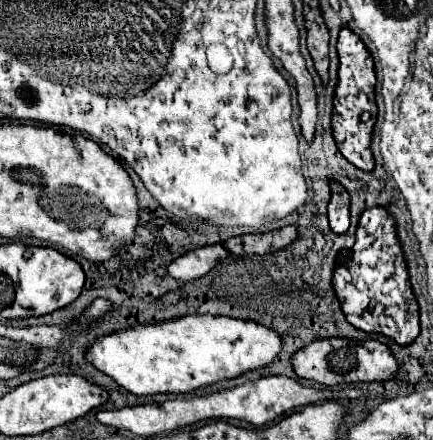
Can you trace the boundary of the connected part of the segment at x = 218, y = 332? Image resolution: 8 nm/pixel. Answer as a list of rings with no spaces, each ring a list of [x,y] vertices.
[[[189,315],[159,325],[137,325],[97,339],[89,347],[87,359],[127,391],[135,395],[157,395],[189,393],[267,367],[277,359],[281,349],[279,335],[265,325],[233,317]]]

